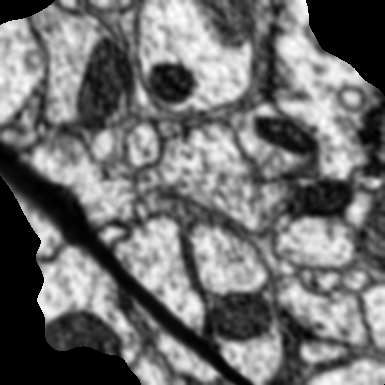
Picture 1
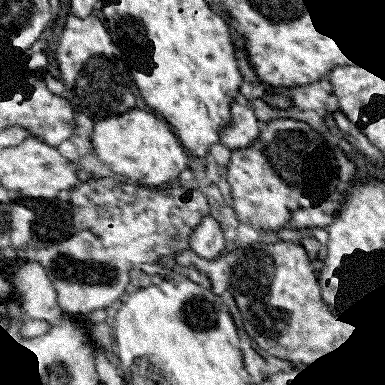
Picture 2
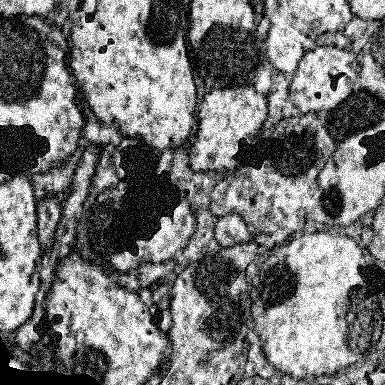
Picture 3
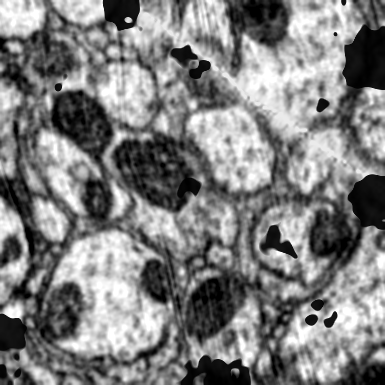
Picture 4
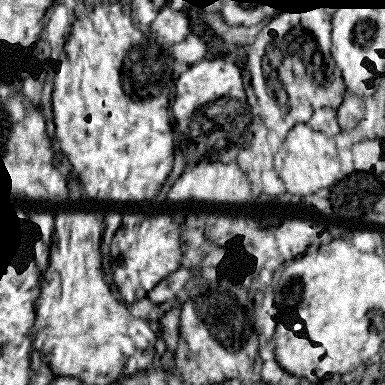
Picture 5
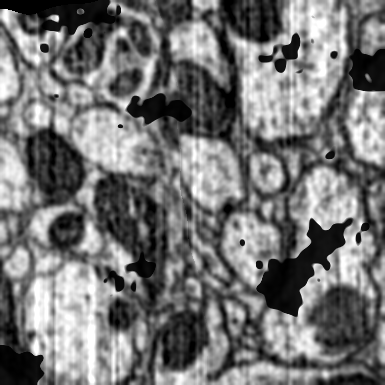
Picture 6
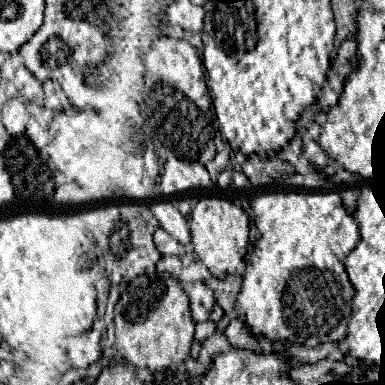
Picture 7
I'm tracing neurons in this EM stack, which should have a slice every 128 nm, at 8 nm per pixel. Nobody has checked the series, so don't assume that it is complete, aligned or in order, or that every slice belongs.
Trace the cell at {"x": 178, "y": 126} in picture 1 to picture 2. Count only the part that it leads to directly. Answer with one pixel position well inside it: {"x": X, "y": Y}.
{"x": 267, "y": 293}

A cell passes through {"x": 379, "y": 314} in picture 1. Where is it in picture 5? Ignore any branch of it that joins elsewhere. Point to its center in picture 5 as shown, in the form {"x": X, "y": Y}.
{"x": 361, "y": 31}

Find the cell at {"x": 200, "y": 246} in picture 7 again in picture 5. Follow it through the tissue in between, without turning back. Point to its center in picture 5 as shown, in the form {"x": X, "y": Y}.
{"x": 137, "y": 261}

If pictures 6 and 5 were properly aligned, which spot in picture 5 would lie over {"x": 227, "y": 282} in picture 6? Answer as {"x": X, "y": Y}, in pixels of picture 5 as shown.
{"x": 177, "y": 291}

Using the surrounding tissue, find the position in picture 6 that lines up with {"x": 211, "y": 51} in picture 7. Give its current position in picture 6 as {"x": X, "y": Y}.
{"x": 228, "y": 37}

